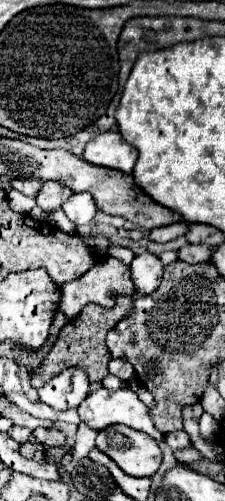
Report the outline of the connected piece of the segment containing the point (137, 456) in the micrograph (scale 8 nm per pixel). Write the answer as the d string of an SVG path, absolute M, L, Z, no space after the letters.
M124 425L98 431L96 447L132 477L150 477L162 463L162 451L158 443L152 437L132 431Z

